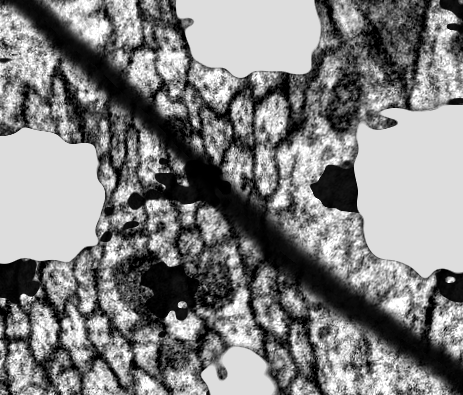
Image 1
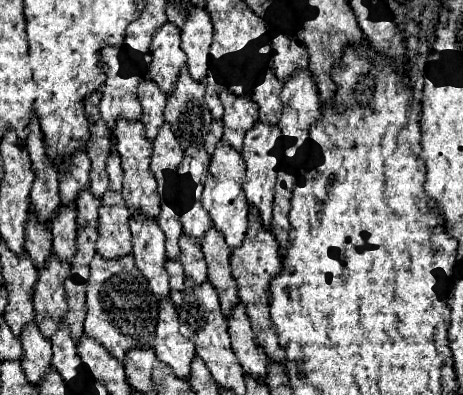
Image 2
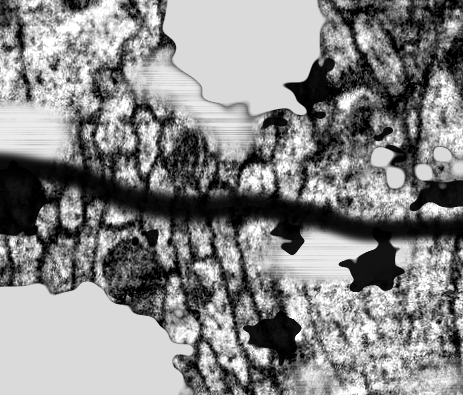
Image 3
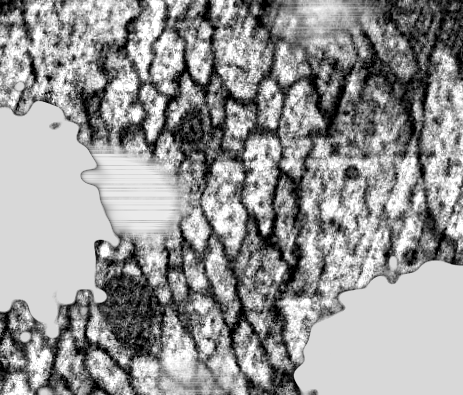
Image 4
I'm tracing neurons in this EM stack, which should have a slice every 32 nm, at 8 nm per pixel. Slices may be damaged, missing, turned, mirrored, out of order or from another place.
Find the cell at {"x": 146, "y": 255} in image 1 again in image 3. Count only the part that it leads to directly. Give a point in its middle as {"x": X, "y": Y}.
{"x": 129, "y": 289}

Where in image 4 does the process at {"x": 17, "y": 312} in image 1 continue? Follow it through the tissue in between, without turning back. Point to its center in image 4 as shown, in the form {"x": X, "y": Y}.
{"x": 12, "y": 358}

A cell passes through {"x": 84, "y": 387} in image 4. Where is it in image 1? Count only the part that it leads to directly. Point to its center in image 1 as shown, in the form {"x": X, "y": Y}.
{"x": 74, "y": 338}

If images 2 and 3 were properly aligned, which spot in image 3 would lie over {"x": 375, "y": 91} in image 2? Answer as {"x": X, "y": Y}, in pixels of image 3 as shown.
{"x": 371, "y": 116}

